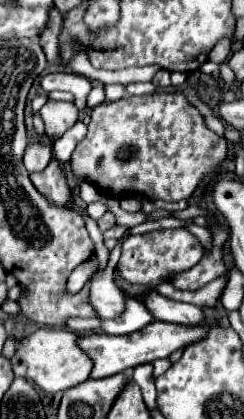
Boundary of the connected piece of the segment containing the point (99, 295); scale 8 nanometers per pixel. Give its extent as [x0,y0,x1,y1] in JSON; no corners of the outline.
[91,229,129,319]

